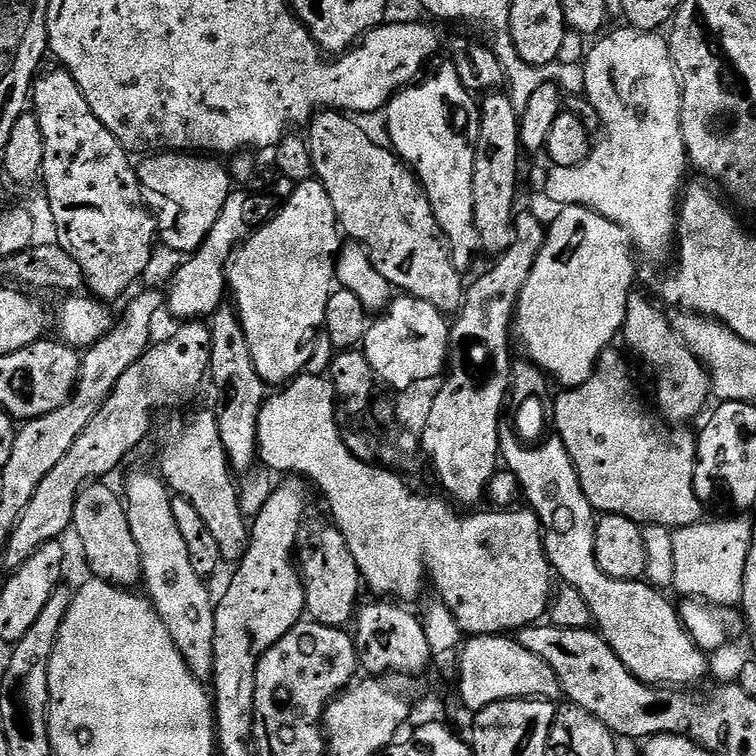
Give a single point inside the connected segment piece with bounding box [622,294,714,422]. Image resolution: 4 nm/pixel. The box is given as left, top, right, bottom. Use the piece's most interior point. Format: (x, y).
(683, 384)

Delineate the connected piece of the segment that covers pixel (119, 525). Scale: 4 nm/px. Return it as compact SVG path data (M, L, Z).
M92 482L81 492L74 506L72 528L80 539L80 548L92 567L91 575L118 588L135 589L142 580L142 558L138 554L138 542L130 530L128 509L119 491L107 488L107 483Z

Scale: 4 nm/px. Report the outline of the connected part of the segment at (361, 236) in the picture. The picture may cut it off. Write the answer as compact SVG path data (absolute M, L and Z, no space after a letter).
M321 110L316 113L314 119L311 121L310 127L307 129L307 131L309 130L309 137L307 136L307 139L310 141L310 151L312 153L312 171L326 186L330 194L330 200L334 202L336 217L340 219L341 229L343 229L347 235L349 232L349 234L352 235L349 237L351 237L353 241L363 244L364 247L368 249L368 253L372 256L374 266L387 278L393 289L410 296L416 296L420 300L430 302L439 312L445 314L455 314L459 312L461 304L464 303L466 284L465 281L460 281L460 276L462 276L461 269L457 268L456 263L452 260L452 246L432 209L432 203L428 200L428 193L425 192L423 184L420 183L416 173L396 155L391 147L385 146L385 148L383 148L382 145L375 144L352 120L355 119L349 118L343 112Z

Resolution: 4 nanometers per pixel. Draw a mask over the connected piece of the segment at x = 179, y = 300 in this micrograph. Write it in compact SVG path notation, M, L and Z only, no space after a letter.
M233 190L229 194L209 236L177 270L176 277L172 280L172 293L169 291L166 296L167 311L172 311L177 316L177 321L196 322L201 318L211 317L221 308L226 300L226 269L237 247L243 244L255 229L269 224L280 211L281 201L276 201L270 193L248 191L252 190Z

